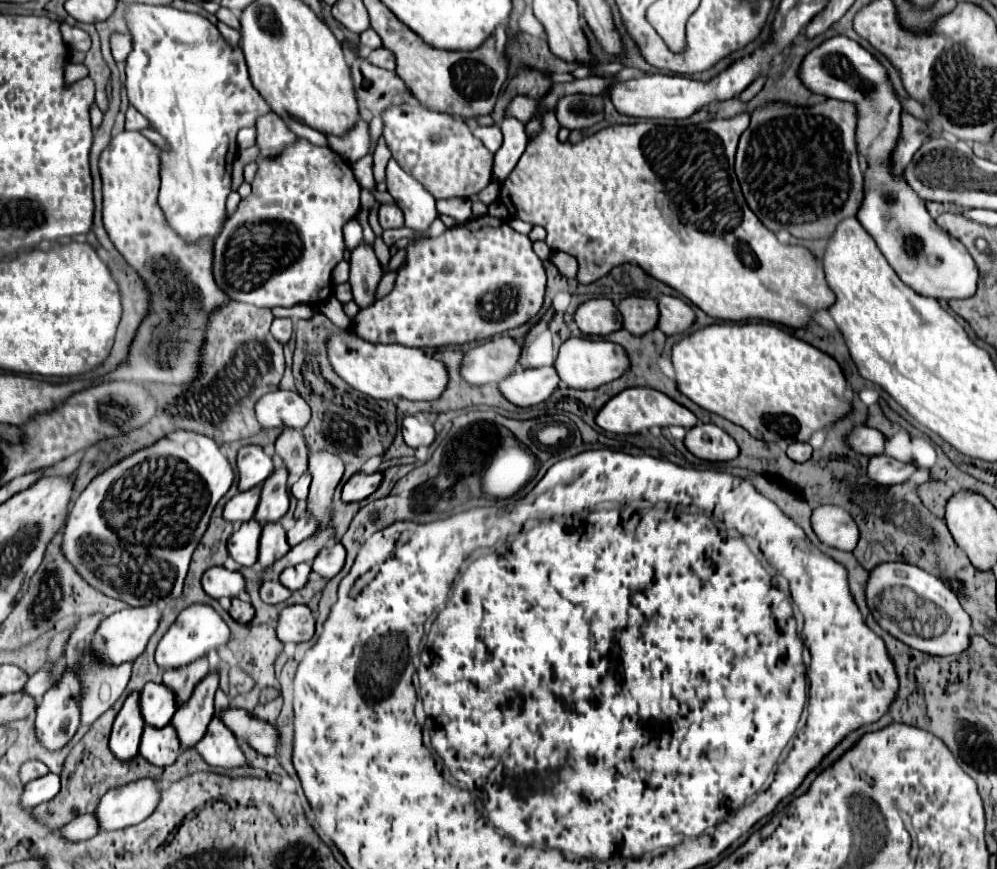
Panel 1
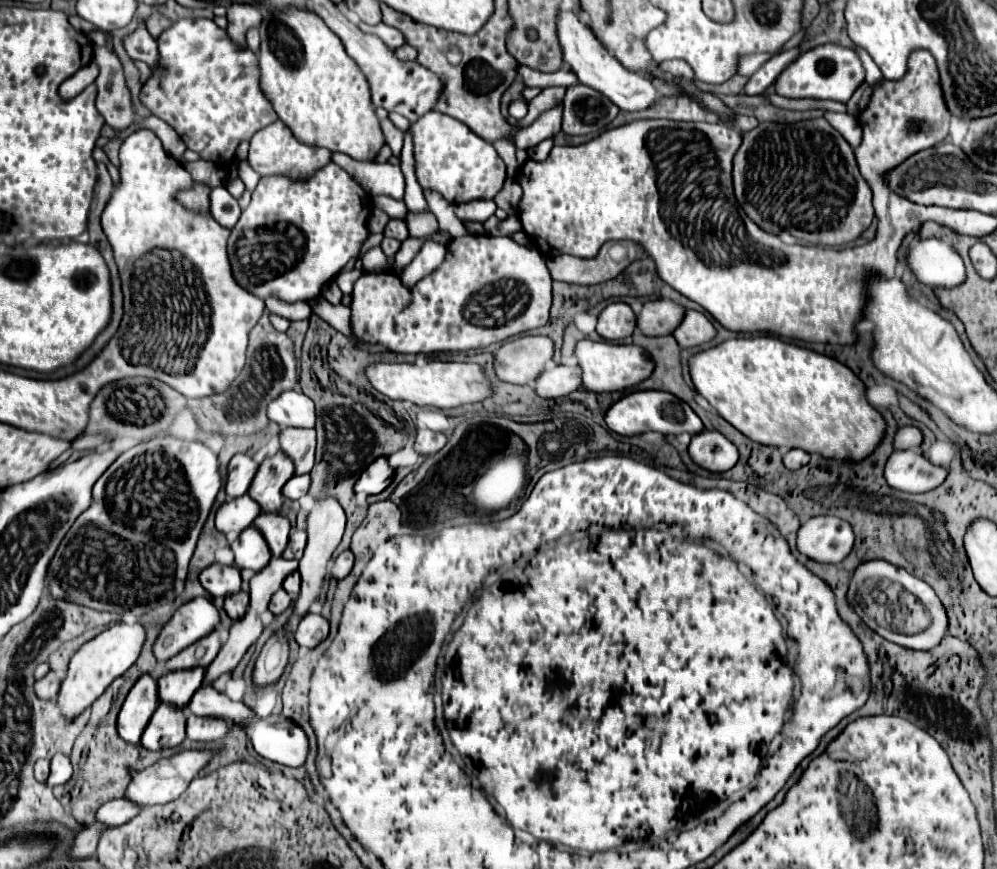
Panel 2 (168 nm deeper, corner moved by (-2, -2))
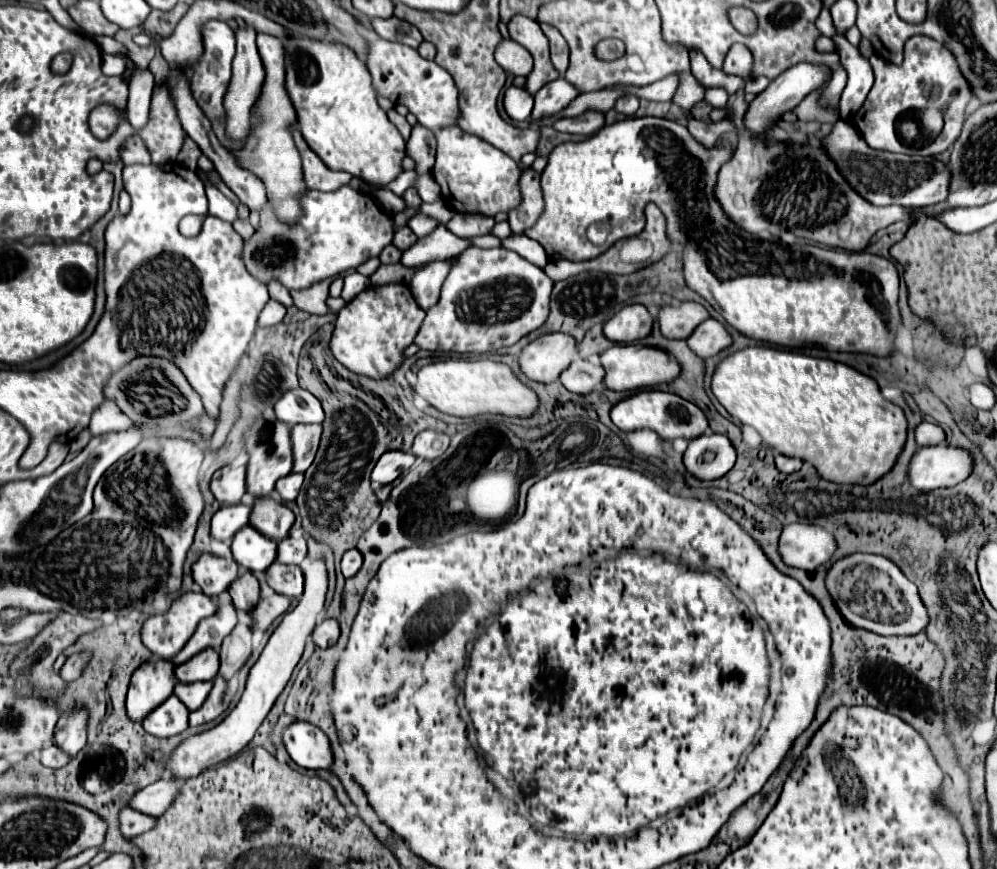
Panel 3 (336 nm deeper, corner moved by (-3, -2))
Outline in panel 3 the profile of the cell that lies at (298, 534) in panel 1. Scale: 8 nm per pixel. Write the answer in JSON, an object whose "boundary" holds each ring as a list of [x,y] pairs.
{"boundary":[[[287,536],[287,540],[279,542],[279,550],[277,550],[277,560],[281,564],[301,564],[303,558],[307,554],[307,544],[305,544],[305,538],[293,538],[293,536]]]}

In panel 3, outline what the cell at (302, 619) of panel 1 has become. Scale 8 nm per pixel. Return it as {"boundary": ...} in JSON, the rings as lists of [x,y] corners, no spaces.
{"boundary":[[[323,620],[315,626],[313,634],[311,634],[315,646],[319,648],[327,648],[327,646],[333,646],[339,638],[339,624],[337,620]]]}

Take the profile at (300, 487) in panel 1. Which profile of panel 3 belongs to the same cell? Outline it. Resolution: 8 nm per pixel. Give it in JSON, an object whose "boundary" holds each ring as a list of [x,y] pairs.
{"boundary":[[[291,474],[291,476],[285,476],[283,480],[279,480],[275,490],[281,494],[283,502],[289,502],[289,500],[297,498],[301,484],[303,484],[303,474]]]}

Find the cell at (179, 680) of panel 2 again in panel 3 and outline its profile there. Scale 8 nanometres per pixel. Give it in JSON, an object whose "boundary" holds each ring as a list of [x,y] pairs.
{"boundary":[[[207,648],[205,652],[199,652],[191,660],[187,660],[181,666],[175,666],[175,678],[181,684],[191,684],[197,680],[213,680],[219,670],[219,654],[217,650]]]}

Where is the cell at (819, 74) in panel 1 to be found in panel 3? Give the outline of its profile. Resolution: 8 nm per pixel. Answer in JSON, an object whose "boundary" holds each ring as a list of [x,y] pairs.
{"boundary":[[[801,62],[801,64],[791,66],[789,70],[785,70],[783,74],[779,74],[779,76],[749,104],[749,110],[747,110],[747,114],[745,114],[745,126],[747,126],[755,136],[763,136],[763,132],[765,132],[767,126],[775,124],[783,112],[797,108],[799,102],[801,102],[807,94],[819,90],[819,88],[829,80],[829,76],[831,76],[831,70],[829,70],[827,66],[823,66],[823,64]]]}

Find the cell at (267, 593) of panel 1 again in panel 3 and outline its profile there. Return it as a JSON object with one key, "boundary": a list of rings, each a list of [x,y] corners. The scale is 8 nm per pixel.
{"boundary":[[[267,588],[263,592],[263,598],[261,598],[259,606],[249,612],[249,616],[253,620],[253,628],[265,632],[277,616],[281,616],[281,614],[287,612],[289,606],[291,606],[291,600],[287,596],[281,596],[275,590]]]}

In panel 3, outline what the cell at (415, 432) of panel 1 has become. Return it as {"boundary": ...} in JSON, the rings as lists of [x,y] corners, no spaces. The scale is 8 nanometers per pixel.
{"boundary":[[[423,430],[421,434],[417,434],[411,452],[425,460],[433,460],[433,458],[441,456],[447,450],[447,446],[449,446],[447,434],[435,432],[435,430]]]}

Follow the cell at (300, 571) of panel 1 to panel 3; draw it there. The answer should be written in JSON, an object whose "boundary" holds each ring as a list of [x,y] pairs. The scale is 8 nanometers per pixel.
{"boundary":[[[273,562],[267,568],[267,584],[283,596],[299,598],[303,592],[303,572],[299,566],[285,566]]]}

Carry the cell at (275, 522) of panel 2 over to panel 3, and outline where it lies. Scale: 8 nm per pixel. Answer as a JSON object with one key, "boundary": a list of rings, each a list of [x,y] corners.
{"boundary":[[[273,498],[255,500],[251,512],[251,526],[259,530],[263,536],[281,542],[291,530],[293,522],[295,522],[295,514],[287,506],[275,502]]]}

